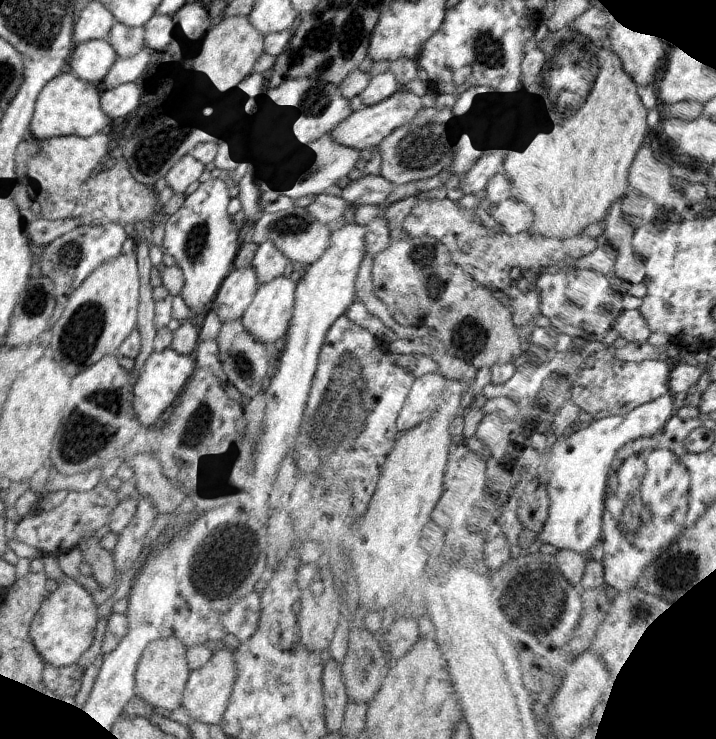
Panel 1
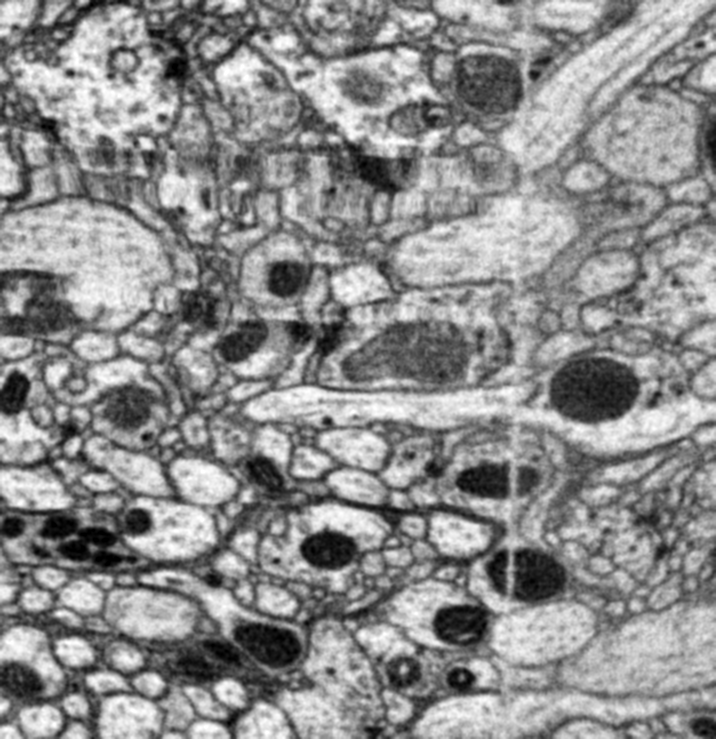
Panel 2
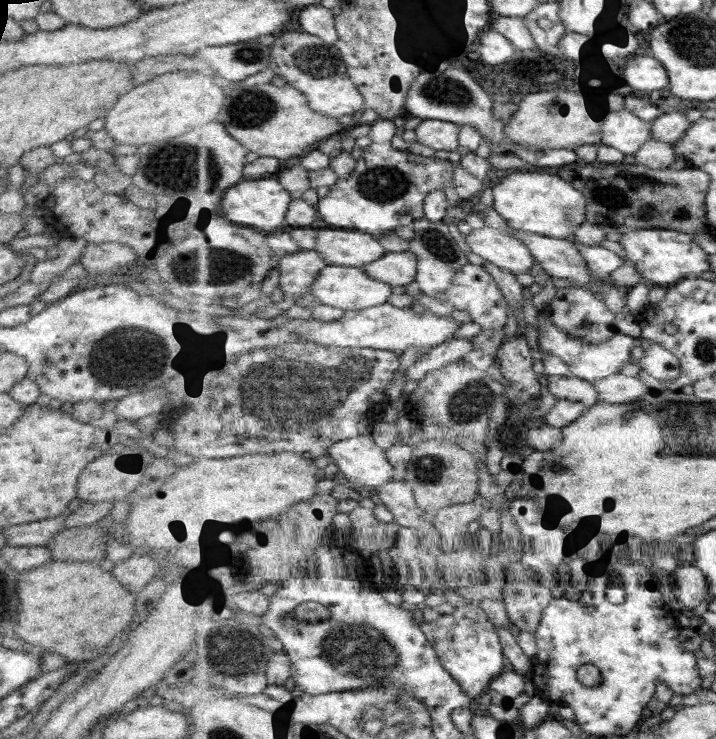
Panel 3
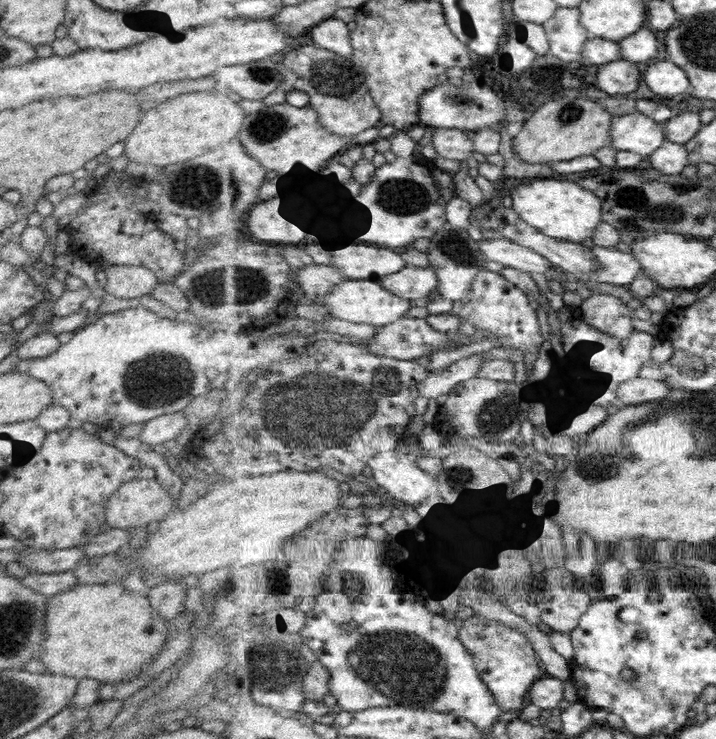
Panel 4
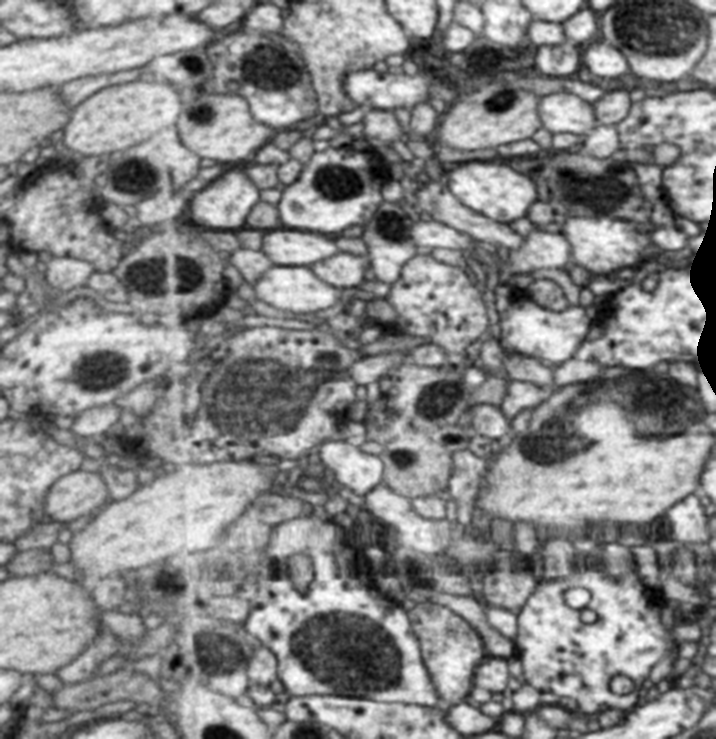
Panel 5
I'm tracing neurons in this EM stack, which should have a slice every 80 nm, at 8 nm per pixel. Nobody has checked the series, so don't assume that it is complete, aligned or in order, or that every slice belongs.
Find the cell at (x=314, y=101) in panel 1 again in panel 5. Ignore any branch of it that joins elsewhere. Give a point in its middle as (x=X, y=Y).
(x=497, y=191)

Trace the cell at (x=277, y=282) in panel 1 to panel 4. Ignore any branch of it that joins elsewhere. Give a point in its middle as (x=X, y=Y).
(x=360, y=302)

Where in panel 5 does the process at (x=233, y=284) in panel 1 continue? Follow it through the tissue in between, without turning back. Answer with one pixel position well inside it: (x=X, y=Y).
(x=289, y=248)

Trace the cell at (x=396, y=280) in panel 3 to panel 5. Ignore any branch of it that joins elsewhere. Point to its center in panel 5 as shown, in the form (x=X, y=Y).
(x=343, y=270)

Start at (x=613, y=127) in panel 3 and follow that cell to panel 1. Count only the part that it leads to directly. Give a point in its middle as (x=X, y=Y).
(x=273, y=11)

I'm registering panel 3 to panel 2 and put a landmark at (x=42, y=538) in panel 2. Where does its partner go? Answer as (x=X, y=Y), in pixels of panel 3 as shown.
(x=667, y=199)

